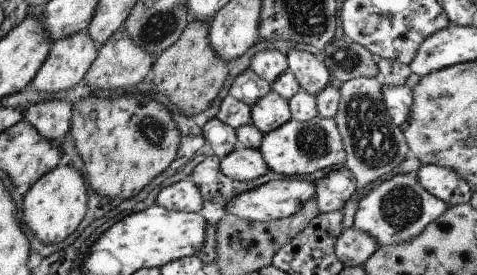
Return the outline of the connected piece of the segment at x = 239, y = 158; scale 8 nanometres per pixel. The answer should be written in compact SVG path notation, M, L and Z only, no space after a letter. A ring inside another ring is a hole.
M237 146L223 159L219 159L219 169L231 180L247 182L263 175L268 167L258 149Z

